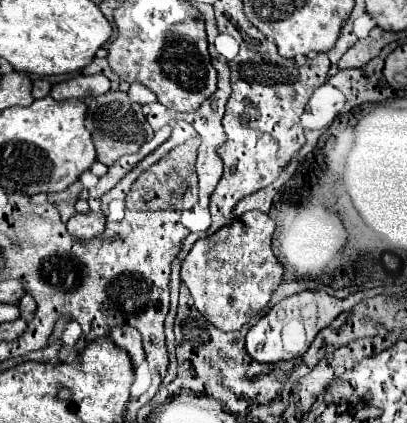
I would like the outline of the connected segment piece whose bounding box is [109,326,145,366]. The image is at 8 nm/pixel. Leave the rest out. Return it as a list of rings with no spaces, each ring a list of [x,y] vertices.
[[[117,326],[117,328],[111,330],[109,336],[113,338],[113,342],[117,346],[127,350],[127,354],[133,360],[133,366],[143,362],[145,356],[143,356],[143,346],[141,346],[141,334],[135,328],[131,328],[131,326]]]

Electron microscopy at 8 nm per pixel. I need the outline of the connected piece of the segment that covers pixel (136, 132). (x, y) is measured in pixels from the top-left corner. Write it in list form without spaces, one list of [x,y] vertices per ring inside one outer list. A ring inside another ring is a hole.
[[[109,90],[107,94],[101,94],[97,98],[87,96],[85,104],[87,104],[85,126],[91,130],[93,144],[97,150],[97,160],[101,164],[111,166],[117,158],[137,152],[145,142],[149,142],[153,138],[153,130],[141,112],[141,104],[131,102],[127,92]]]

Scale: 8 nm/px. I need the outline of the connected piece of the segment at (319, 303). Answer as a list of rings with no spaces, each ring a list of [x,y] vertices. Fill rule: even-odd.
[[[305,290],[283,298],[277,302],[249,332],[247,332],[247,352],[257,362],[279,362],[279,360],[293,360],[307,352],[309,344],[313,342],[315,334],[329,326],[341,312],[351,310],[367,292],[351,294],[343,300],[329,296],[325,290]]]

